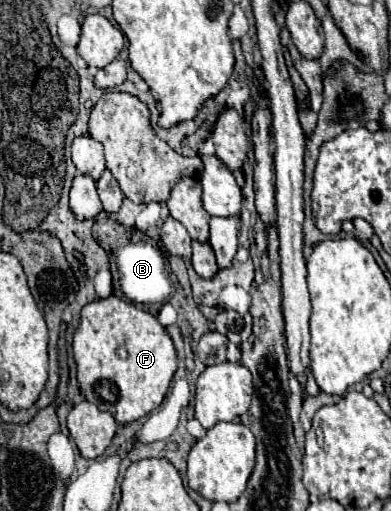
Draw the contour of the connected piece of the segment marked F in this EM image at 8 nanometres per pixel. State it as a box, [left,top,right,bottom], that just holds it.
[73,294,177,424]

